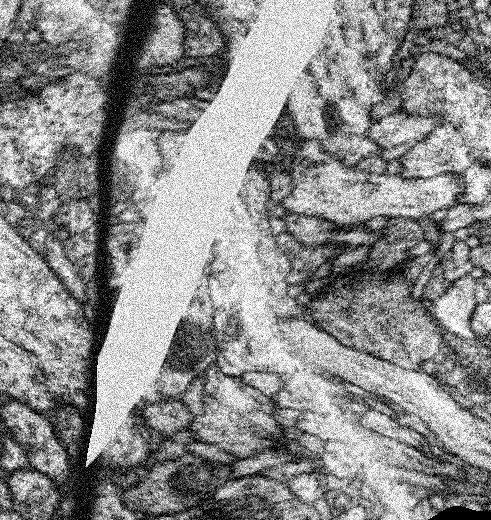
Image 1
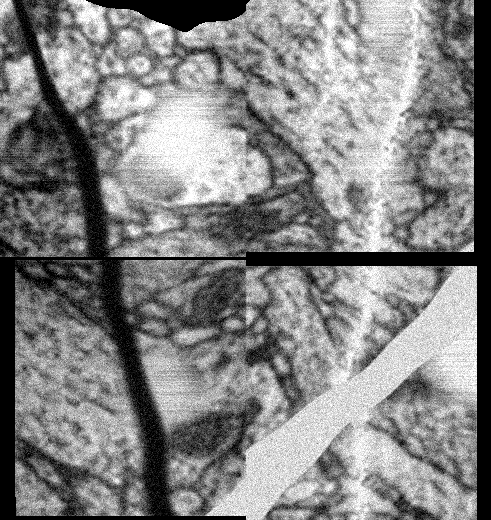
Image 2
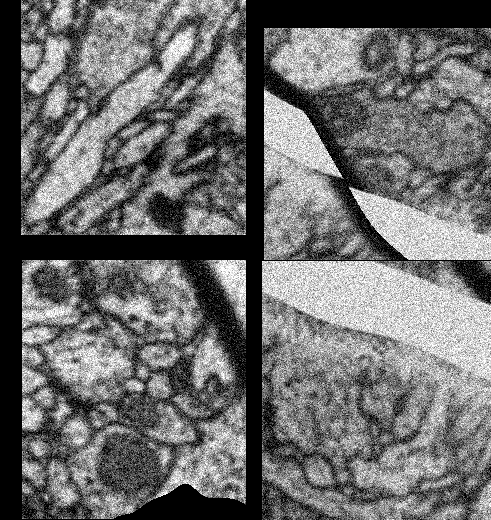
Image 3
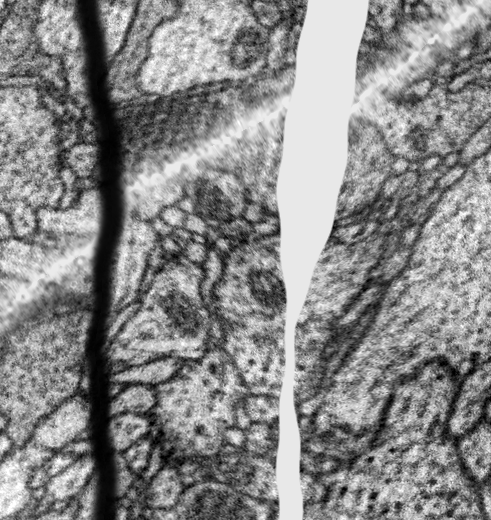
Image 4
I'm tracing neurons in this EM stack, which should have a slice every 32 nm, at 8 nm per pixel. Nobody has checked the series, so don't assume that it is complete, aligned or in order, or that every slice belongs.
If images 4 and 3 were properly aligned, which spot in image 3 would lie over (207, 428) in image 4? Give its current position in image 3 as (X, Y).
(107, 380)

